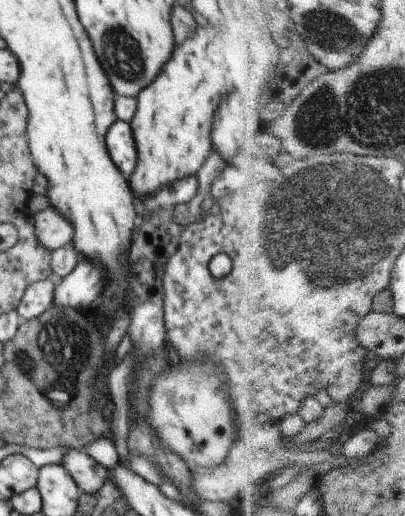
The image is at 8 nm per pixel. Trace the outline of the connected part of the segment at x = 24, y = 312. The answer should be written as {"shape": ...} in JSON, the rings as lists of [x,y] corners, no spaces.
{"shape":[[[50,278],[40,280],[25,289],[16,311],[22,321],[37,318],[54,305],[55,287]]]}

